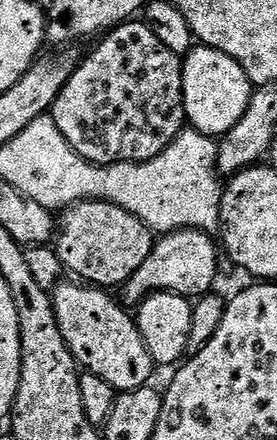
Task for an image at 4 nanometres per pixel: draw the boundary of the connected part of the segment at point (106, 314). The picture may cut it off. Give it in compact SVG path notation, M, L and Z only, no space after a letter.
M61 282L51 293L51 298L62 336L66 338L66 346L70 346L77 365L84 372L106 378L117 393L145 387L151 381L148 379L154 365L146 350L146 342L142 342L133 313L117 297L116 301L111 291L83 282L68 283Z

